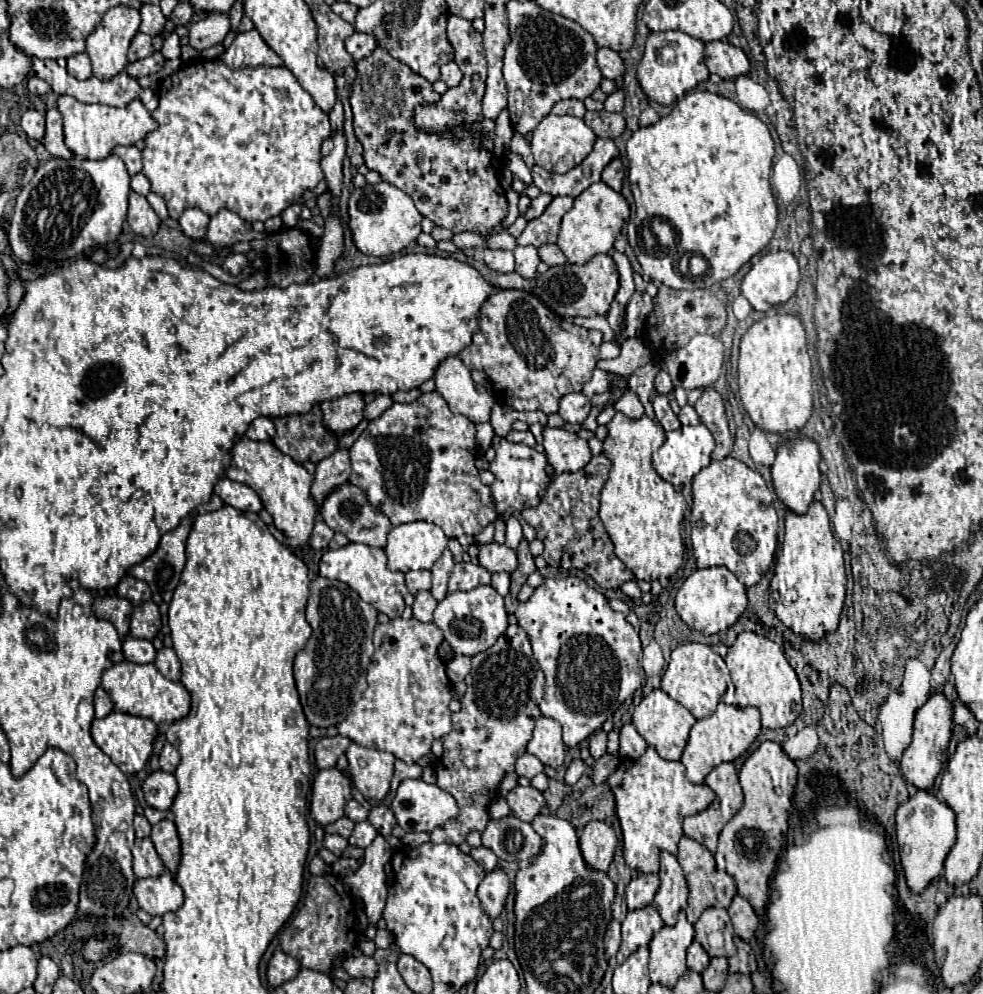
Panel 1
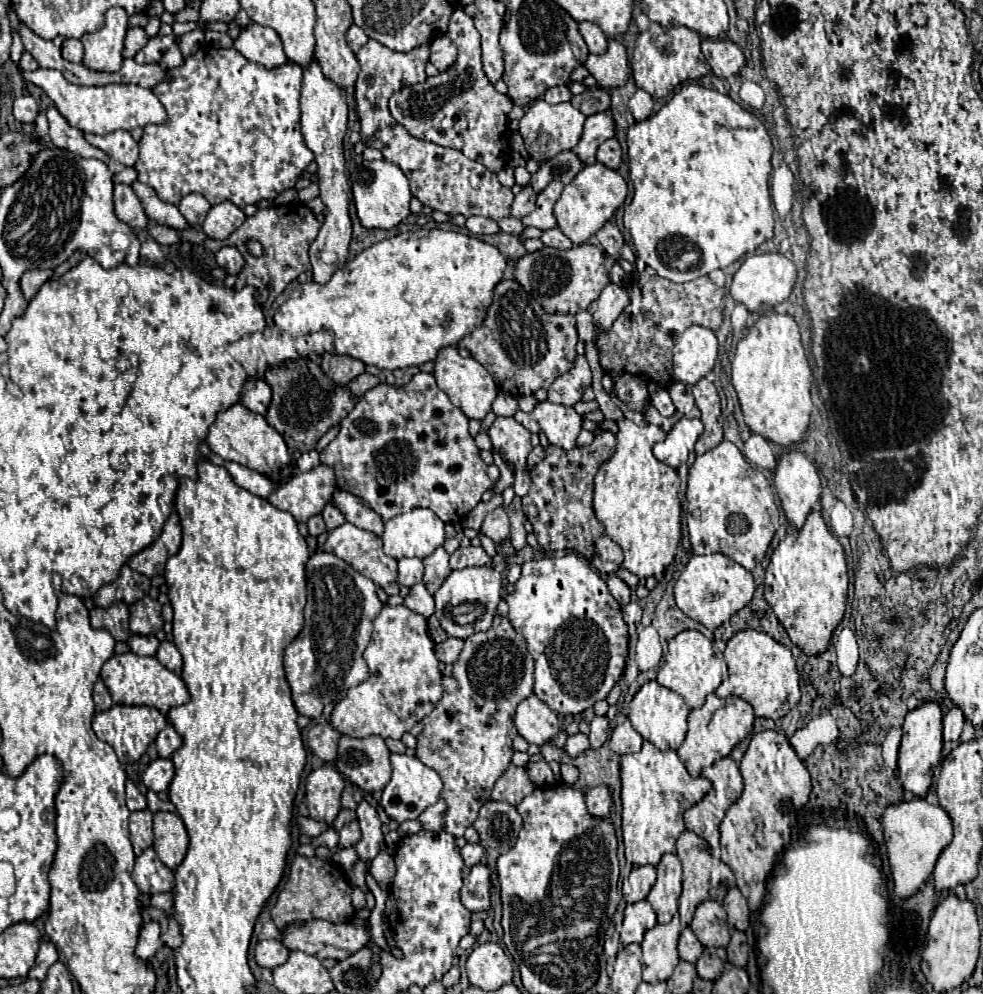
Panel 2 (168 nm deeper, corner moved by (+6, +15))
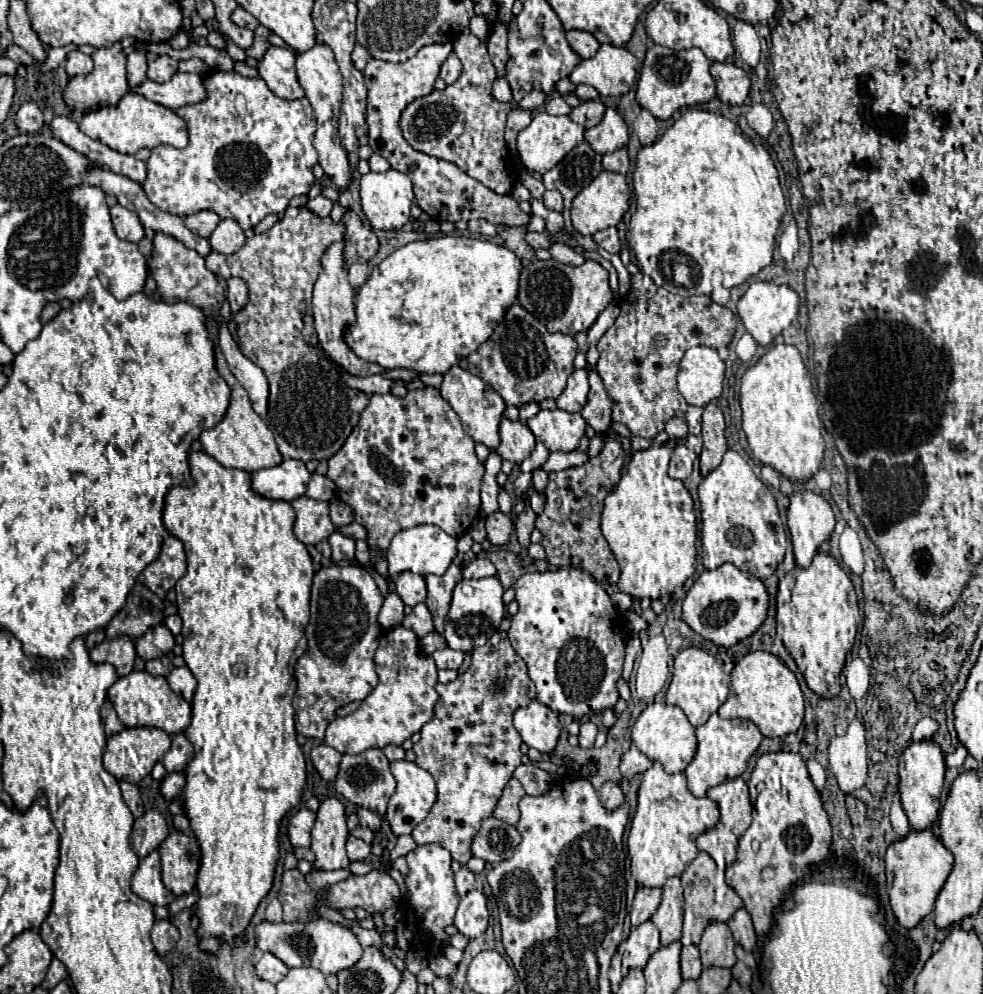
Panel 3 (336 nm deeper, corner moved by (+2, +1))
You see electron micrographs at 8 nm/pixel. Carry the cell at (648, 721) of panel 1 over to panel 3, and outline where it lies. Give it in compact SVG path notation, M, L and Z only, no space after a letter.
M653 702L641 712L641 716L637 718L637 722L631 730L631 738L633 738L633 744L649 760L661 762L669 774L683 772L687 768L687 764L693 760L695 750L697 750L695 728L691 726L691 722L687 720L687 716L683 714L683 710L679 706L669 706L665 702Z

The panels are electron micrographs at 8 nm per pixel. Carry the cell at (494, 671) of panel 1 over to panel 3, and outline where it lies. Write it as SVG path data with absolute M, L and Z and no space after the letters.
M499 630L489 638L489 642L485 642L485 646L473 650L473 662L467 672L459 674L455 682L437 684L435 690L439 694L435 714L421 728L421 740L413 744L413 752L417 756L415 764L425 768L437 782L437 802L429 810L427 818L415 826L411 836L417 844L439 844L447 848L451 858L465 866L471 858L471 842L481 820L493 814L505 784L511 780L513 770L521 764L521 736L513 726L513 712L527 706L535 698L535 686L527 674L525 662L513 650L507 632Z

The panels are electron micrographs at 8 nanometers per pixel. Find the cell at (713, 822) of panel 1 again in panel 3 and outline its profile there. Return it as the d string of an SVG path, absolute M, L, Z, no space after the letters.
M735 778L735 780L729 780L729 782L723 782L715 788L709 788L707 790L707 796L717 802L719 806L719 812L721 812L721 818L719 818L719 824L701 834L697 838L697 848L701 852L707 852L713 860L715 860L716 866L719 870L725 871L728 864L731 866L735 862L735 856L737 856L737 840L741 838L741 834L749 828L751 824L751 812L753 812L753 806L749 802L749 792L747 792L747 784L741 780L741 778Z

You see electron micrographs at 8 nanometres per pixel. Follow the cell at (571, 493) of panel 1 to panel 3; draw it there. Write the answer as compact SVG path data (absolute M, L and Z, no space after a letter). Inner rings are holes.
M611 428L603 432L603 438L605 438L605 450L601 450L599 456L587 460L583 466L549 474L549 484L545 488L547 504L543 514L537 516L535 528L539 528L543 534L541 544L547 552L549 564L559 568L581 566L583 570L589 570L597 582L615 584L619 580L619 568L611 554L609 544L601 534L599 522L601 522L603 500L609 492L613 492L613 486L617 486L621 478L625 450L621 448L621 442L617 440L617 434ZM587 506L591 506L589 516L585 514Z

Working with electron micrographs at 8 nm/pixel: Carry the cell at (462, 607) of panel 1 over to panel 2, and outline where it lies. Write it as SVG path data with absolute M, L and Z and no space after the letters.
M491 566L453 570L435 592L435 616L447 636L465 640L475 632L487 630L493 622L497 604L501 602L501 582L501 574Z

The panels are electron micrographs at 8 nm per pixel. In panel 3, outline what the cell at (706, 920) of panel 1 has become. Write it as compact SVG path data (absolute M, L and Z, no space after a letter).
M719 922L709 924L701 936L701 942L699 942L703 966L705 968L709 968L709 966L731 968L735 964L733 948L735 948L735 942L733 942L729 926L719 924Z

